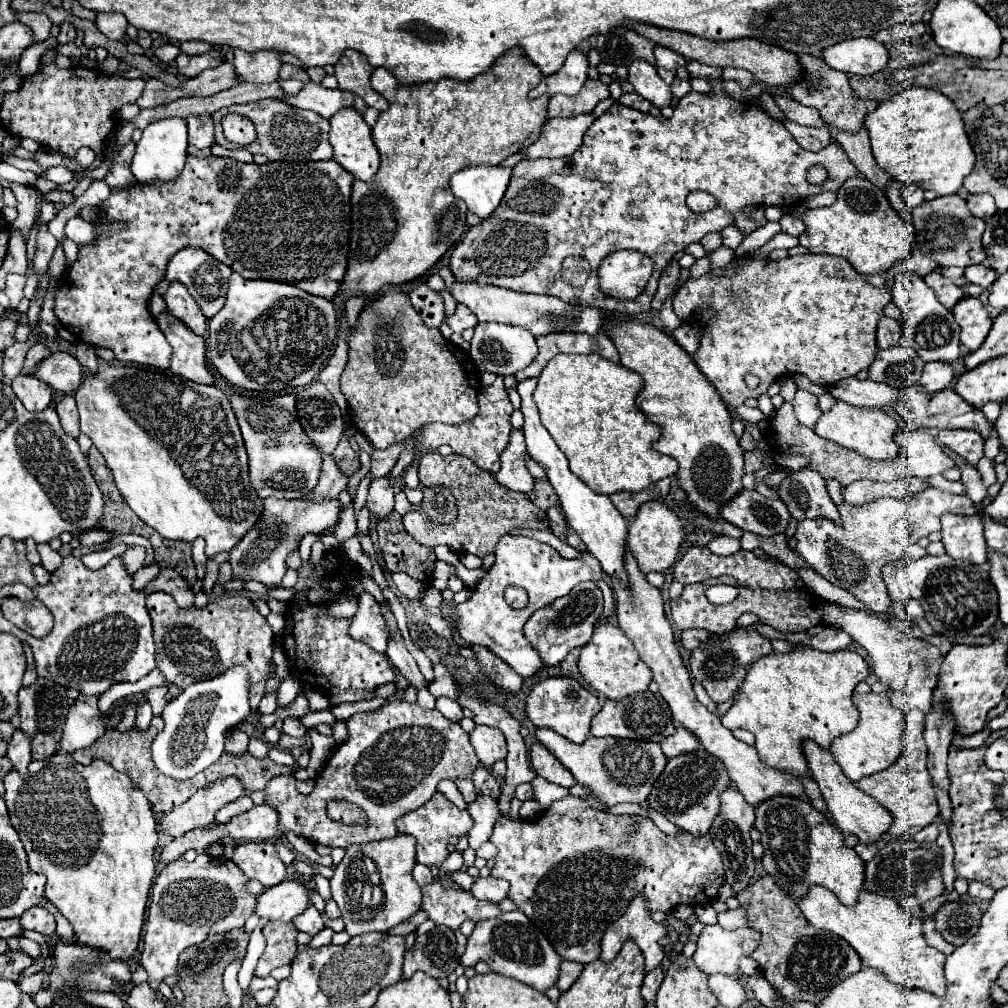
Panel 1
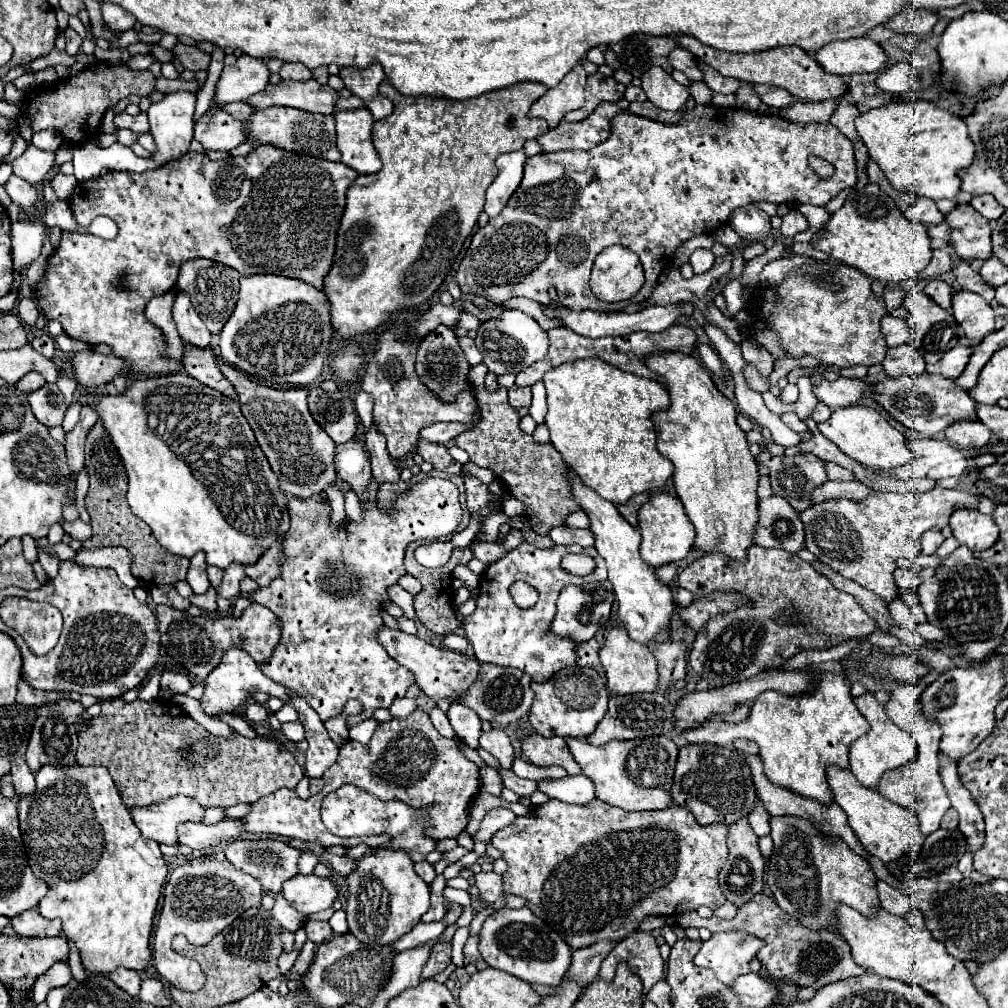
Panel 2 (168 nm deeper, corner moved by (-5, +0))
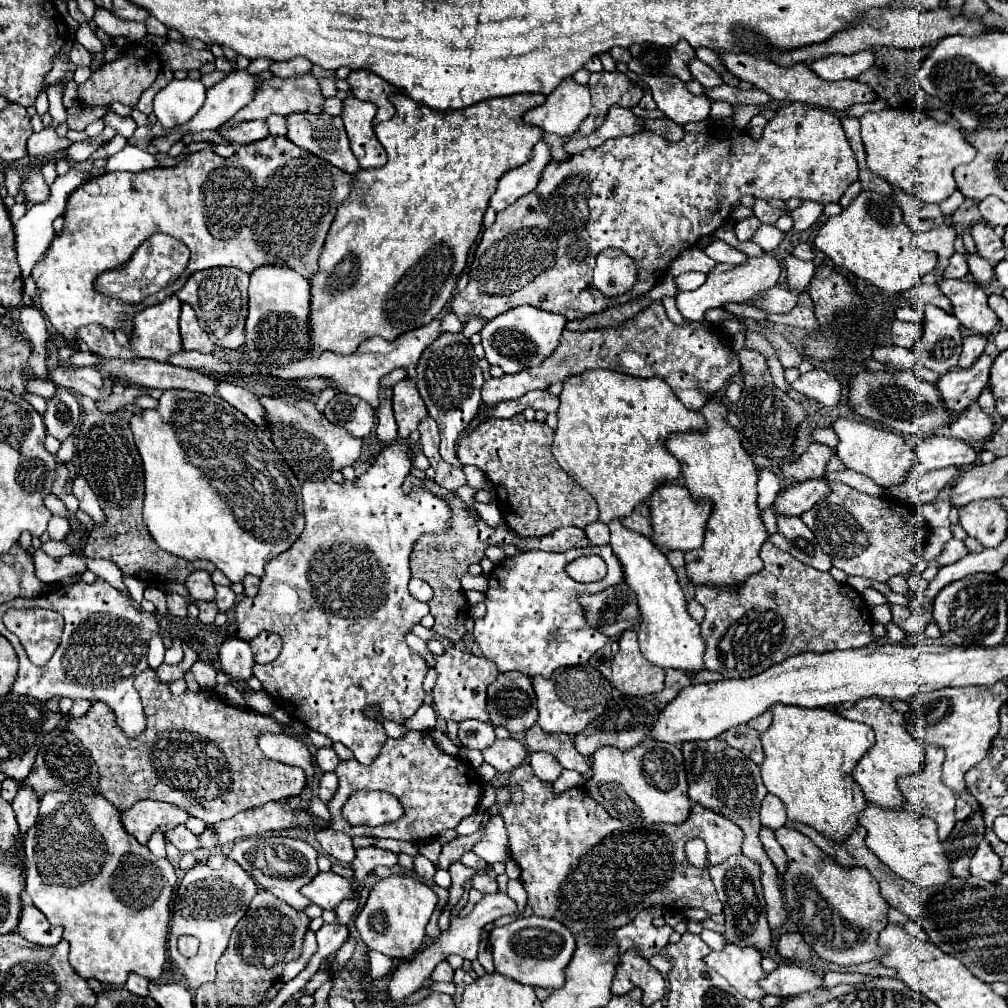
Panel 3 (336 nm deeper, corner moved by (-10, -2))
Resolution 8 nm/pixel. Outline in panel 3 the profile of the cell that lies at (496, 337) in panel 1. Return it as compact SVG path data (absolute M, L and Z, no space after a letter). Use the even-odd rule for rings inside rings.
M521 305L513 311L497 315L481 329L481 345L485 349L485 359L491 365L501 367L507 375L541 365L557 349L565 323L567 321L563 315L549 313L531 305Z

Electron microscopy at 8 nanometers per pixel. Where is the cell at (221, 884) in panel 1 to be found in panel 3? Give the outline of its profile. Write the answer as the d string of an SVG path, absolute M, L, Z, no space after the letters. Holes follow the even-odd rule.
M227 859L219 871L213 871L207 865L199 863L185 873L177 889L175 913L171 917L171 931L169 931L167 945L169 945L171 961L183 975L189 989L199 989L201 985L211 983L215 979L215 963L225 951L233 927L249 909L249 903L255 893L257 893L257 883L233 859ZM179 935L195 935L199 939L201 943L199 953L193 959L185 959L177 953L175 945Z

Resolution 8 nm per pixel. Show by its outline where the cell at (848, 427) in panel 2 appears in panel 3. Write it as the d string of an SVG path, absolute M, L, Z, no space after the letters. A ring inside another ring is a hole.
M849 417L835 419L831 427L839 437L839 445L835 451L837 451L839 459L845 463L845 467L871 477L881 487L891 487L891 485L901 483L903 477L917 463L917 455L915 455L913 447L909 447L903 441L903 437L893 431L877 429L865 421L857 421L857 419L849 419Z

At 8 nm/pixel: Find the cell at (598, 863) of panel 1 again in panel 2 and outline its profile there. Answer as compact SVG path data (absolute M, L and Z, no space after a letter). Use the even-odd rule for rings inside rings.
M550 799L544 805L534 805L530 807L530 811L522 817L516 817L512 821L512 825L500 829L494 837L492 843L496 849L502 851L502 859L508 863L508 873L502 875L504 881L504 893L512 893L512 895L520 895L526 899L526 907L536 913L540 919L544 919L548 925L552 925L552 929L556 929L560 933L560 937L564 937L564 941L568 941L568 945L572 949L580 949L580 947L588 947L598 939L612 939L612 941L620 941L626 935L634 933L638 929L638 925L642 923L644 917L648 915L660 915L660 917L674 917L686 911L696 911L700 905L706 905L710 909L716 909L720 905L726 903L726 897L720 893L718 887L718 871L724 867L724 861L728 857L728 847L726 847L726 835L728 835L728 827L724 823L712 823L712 825L700 825L696 821L696 817L692 817L692 811L686 807L668 807L664 811L624 811L618 807L610 807L602 801L594 801L590 805L570 805L558 799Z

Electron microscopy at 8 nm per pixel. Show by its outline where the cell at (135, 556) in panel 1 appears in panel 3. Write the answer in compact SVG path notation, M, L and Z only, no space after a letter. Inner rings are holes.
M37 549L33 553L33 561L35 561L37 577L43 583L57 583L57 581L61 581L69 575L83 573L87 569L87 557L85 555L75 555L75 553L71 553L67 557L61 557L61 559L53 559L43 549Z

